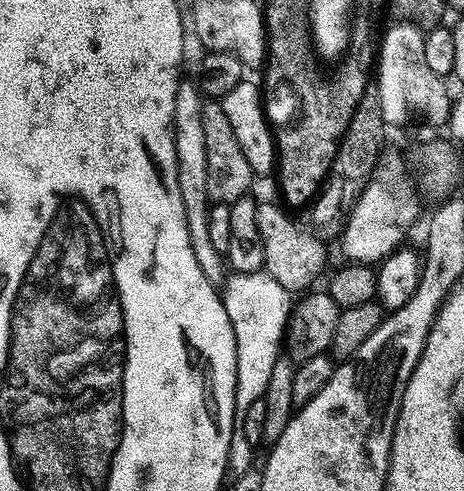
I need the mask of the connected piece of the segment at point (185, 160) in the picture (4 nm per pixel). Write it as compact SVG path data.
M180 82L176 91L175 111L173 112L173 142L177 159L177 178L179 179L180 198L183 199L188 235L200 270L207 275L209 282L218 284L225 275L223 255L211 244L209 229L209 200L206 181L206 144L203 140L201 106L203 99L200 90L193 82Z

